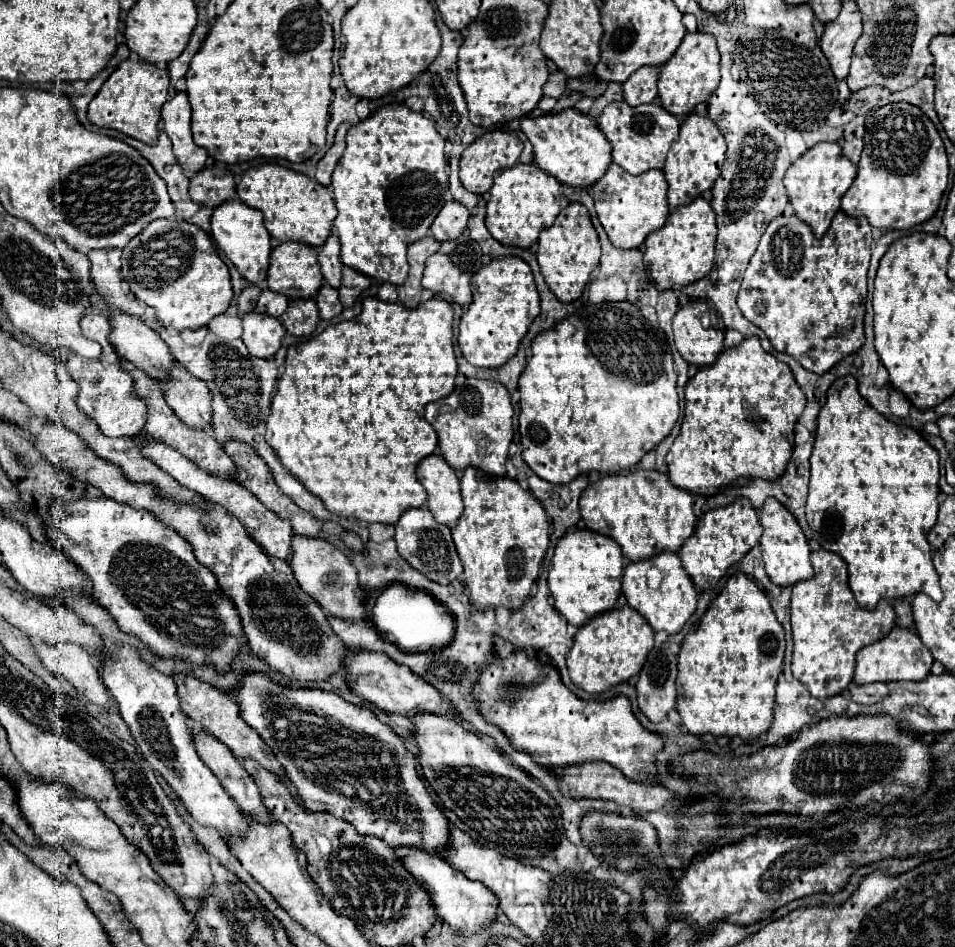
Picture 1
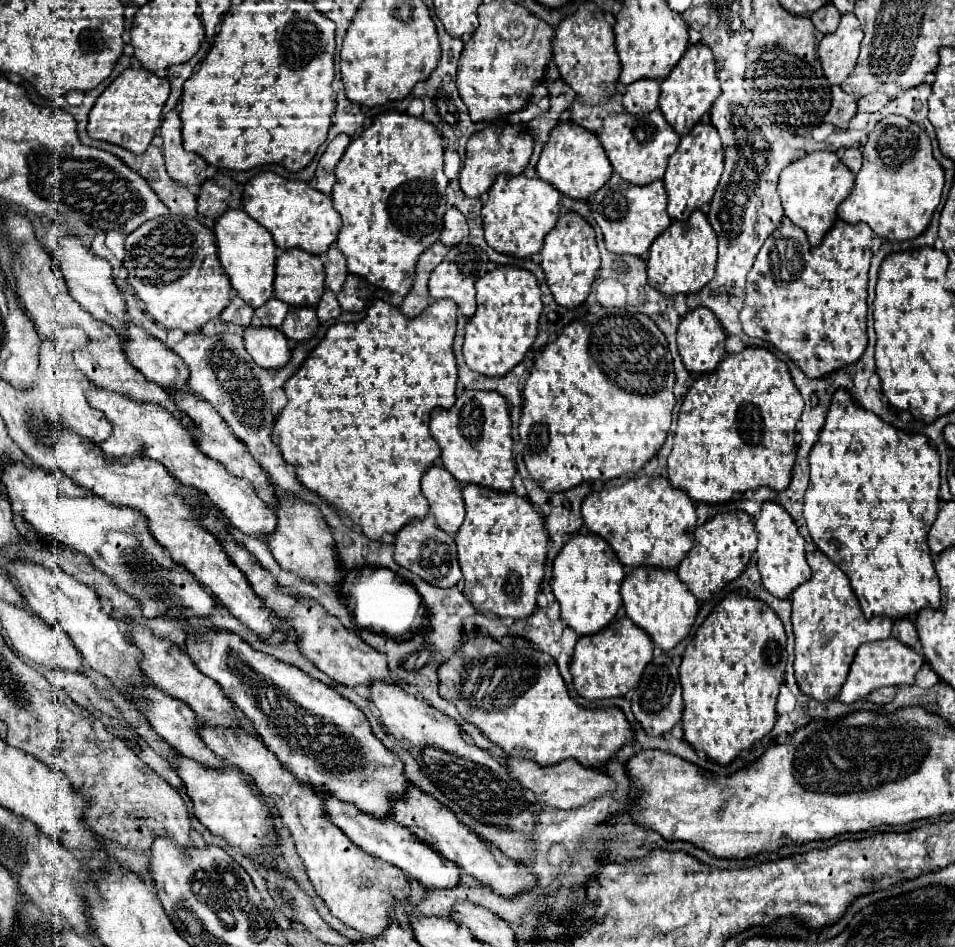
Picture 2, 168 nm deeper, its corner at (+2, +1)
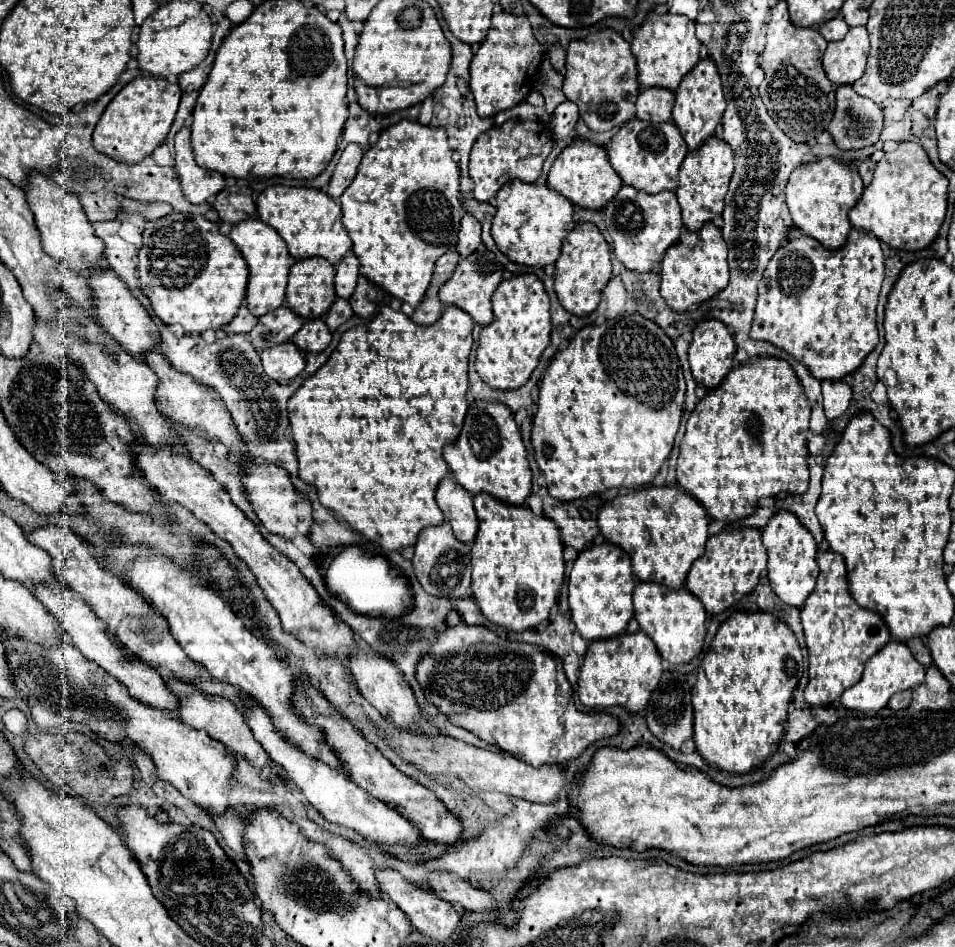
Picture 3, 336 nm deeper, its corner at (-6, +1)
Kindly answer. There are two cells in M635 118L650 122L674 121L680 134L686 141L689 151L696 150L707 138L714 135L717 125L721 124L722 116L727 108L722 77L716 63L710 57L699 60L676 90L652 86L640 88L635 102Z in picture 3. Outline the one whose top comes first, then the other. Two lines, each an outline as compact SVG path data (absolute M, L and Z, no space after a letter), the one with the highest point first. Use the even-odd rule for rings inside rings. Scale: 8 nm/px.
M710 57L699 60L696 66L686 73L673 93L675 100L671 121L674 121L680 130L689 151L696 150L707 138L715 134L714 130L717 125L721 124L722 116L727 108L722 77L716 63Z
M640 88L635 102L635 118L650 122L667 122L671 120L674 100L673 91L667 88Z

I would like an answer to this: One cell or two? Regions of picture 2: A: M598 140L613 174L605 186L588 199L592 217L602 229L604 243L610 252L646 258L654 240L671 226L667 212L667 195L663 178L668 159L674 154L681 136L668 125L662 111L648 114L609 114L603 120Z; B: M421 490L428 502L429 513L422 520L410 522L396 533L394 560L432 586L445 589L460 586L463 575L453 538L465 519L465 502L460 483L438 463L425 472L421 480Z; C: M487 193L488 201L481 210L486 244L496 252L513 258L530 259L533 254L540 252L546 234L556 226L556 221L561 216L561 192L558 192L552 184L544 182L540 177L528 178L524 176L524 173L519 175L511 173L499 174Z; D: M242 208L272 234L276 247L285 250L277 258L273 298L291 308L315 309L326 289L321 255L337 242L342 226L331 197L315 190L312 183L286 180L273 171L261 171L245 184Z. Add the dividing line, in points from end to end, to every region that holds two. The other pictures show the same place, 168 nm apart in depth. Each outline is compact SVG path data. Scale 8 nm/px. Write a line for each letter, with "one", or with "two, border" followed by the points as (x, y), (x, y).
A: two, border (613, 173), (617, 173), (637, 185), (644, 185), (655, 179), (662, 181)
B: two, border (429, 512), (435, 523), (452, 537)
C: one
D: two, border (285, 251), (289, 248), (297, 247), (320, 255)

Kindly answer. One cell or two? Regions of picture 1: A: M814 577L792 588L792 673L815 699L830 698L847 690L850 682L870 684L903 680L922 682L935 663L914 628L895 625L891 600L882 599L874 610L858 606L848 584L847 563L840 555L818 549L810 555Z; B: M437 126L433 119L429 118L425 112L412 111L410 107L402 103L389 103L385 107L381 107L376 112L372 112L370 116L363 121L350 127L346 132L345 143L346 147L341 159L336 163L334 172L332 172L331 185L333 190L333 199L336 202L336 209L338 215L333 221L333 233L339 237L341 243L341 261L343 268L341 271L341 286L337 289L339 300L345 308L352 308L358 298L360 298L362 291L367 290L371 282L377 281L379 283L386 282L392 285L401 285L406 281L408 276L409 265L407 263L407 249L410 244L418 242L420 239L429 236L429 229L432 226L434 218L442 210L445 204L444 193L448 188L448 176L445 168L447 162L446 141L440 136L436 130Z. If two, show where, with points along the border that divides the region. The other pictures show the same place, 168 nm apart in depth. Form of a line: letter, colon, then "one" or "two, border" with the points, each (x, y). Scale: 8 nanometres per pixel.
A: two, border (895, 626), (883, 637), (864, 646), (855, 655), (853, 681)
B: two, border (343, 266), (346, 265), (354, 268), (366, 274), (372, 280)

